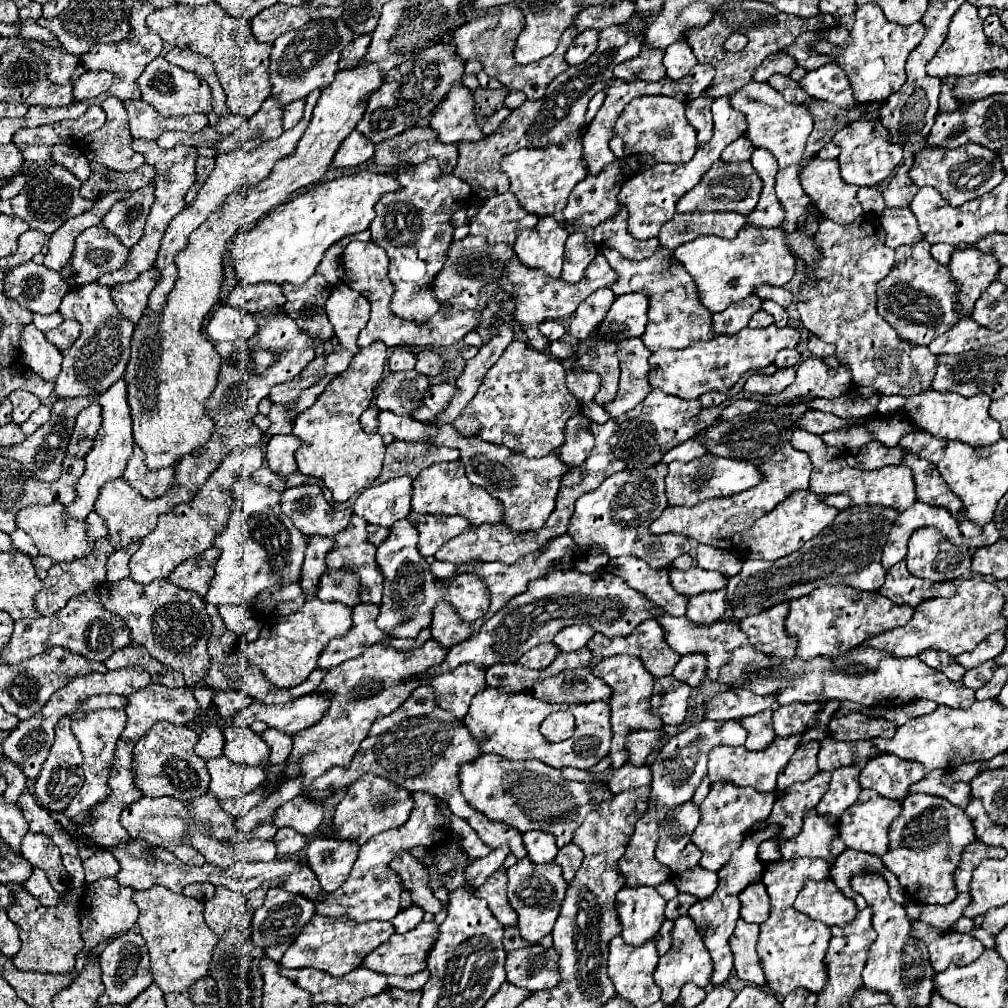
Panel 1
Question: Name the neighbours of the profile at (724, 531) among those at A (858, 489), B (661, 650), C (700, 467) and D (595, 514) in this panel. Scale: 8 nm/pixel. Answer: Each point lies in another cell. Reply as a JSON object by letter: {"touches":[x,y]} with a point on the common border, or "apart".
{"A":{"touches":[810,461]},"B":"apart","C":{"touches":[722,496]},"D":{"touches":[665,532]}}

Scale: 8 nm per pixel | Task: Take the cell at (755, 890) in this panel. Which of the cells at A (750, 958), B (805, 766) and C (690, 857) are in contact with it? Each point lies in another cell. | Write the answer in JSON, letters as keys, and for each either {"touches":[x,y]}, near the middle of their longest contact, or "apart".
{"A":{"touches":[748,921]},"B":"apart","C":"apart"}

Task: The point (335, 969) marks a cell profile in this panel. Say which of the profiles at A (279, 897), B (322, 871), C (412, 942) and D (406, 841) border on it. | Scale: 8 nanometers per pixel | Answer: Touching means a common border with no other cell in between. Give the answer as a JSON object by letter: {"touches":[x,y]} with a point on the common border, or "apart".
{"A":{"touches":[296,937]},"B":"apart","C":{"touches":[376,947]},"D":{"touches":[352,921]}}

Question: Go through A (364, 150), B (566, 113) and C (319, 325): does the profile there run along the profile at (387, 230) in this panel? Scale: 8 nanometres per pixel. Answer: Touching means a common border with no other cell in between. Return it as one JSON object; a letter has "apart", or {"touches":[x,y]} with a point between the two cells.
{"A":"apart","B":{"touches":[464,182]},"C":"apart"}

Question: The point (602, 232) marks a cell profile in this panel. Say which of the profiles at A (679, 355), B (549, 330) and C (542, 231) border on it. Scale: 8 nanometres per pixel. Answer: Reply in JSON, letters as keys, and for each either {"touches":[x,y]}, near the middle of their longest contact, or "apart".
{"A":"apart","B":"apart","C":"apart"}

